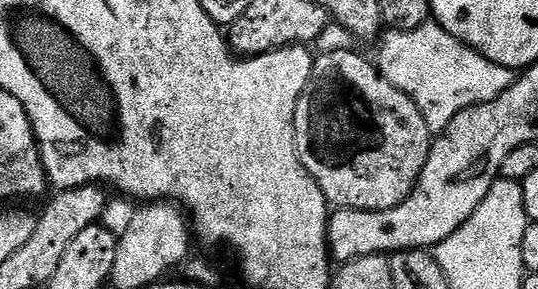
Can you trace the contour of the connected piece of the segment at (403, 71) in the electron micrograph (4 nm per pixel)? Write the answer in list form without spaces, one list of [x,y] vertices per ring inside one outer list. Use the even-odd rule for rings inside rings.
[[[428,20],[415,30],[387,29],[378,44],[376,65],[385,85],[400,88],[411,98],[416,108],[420,108],[431,135],[441,134],[455,116],[483,97],[482,69],[487,69],[486,59],[444,32],[437,22]]]

